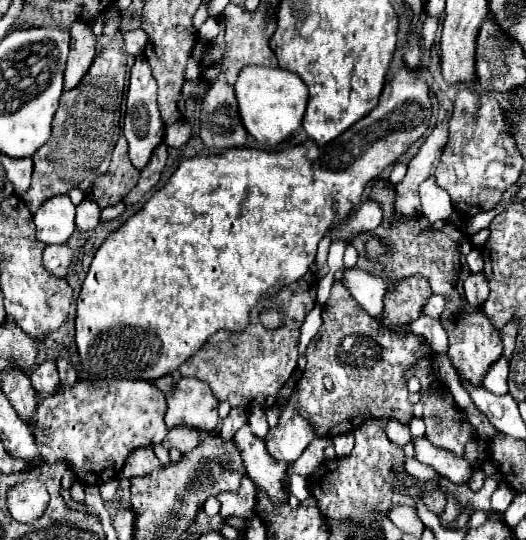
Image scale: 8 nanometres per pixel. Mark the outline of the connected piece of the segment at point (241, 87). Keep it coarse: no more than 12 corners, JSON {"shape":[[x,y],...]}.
{"shape":[[249,64],[233,84],[245,130],[275,148],[301,128],[307,88]]}

